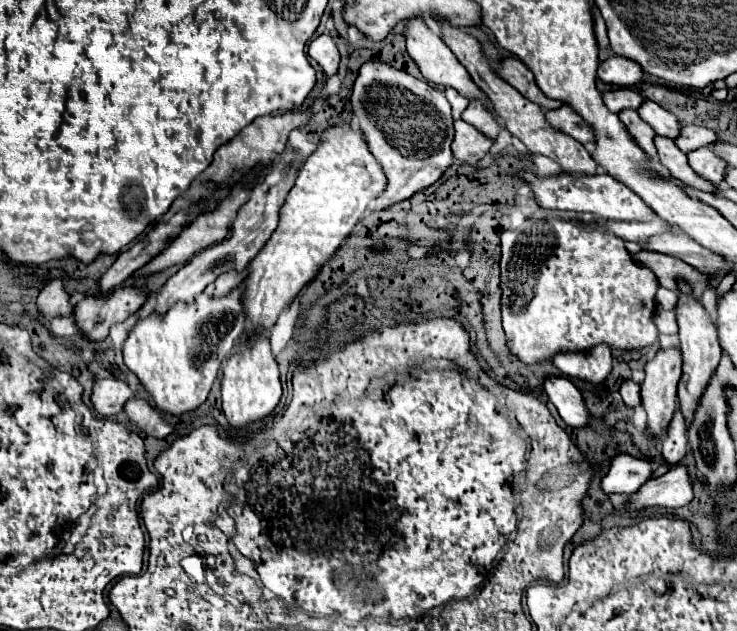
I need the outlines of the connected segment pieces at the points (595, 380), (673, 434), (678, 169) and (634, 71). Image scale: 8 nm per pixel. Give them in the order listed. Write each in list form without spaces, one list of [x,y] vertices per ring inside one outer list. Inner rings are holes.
[[[599,344],[583,354],[565,352],[565,354],[557,354],[553,358],[553,364],[559,368],[561,374],[589,382],[595,388],[605,384],[607,376],[611,374],[611,368],[613,368],[611,362],[613,362],[611,350],[605,344]]]
[[[677,410],[675,416],[673,416],[673,420],[671,420],[667,438],[663,440],[663,448],[661,448],[661,460],[663,460],[665,464],[675,466],[675,464],[679,464],[679,460],[683,458],[683,454],[685,454],[685,442],[687,442],[685,432],[687,432],[685,420],[683,420],[681,412]]]
[[[655,136],[655,146],[659,152],[659,162],[683,184],[691,184],[691,188],[699,188],[703,192],[713,192],[715,186],[701,178],[695,176],[695,172],[691,170],[691,166],[687,164],[687,156],[673,144],[673,140],[667,140],[665,136]]]
[[[611,56],[605,62],[599,64],[597,76],[605,84],[615,84],[615,86],[633,86],[643,80],[643,68],[625,56]]]

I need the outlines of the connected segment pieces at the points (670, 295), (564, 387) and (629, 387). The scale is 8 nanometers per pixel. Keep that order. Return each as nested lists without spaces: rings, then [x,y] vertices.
[[[665,288],[657,290],[657,308],[659,310],[675,310],[677,300],[679,300],[677,292],[671,292],[671,290],[665,290]]]
[[[563,376],[547,378],[545,392],[567,426],[579,430],[589,424],[589,410],[585,406],[585,400],[569,378]]]
[[[625,380],[621,386],[621,398],[629,408],[635,408],[641,400],[639,400],[639,386],[633,380]]]

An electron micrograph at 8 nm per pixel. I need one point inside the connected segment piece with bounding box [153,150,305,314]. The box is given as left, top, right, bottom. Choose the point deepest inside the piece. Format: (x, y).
(257, 218)

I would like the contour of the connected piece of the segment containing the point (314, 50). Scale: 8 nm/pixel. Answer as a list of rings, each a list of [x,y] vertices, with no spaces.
[[[319,34],[309,44],[309,56],[319,64],[319,68],[331,78],[337,72],[339,66],[339,50],[331,34]]]

